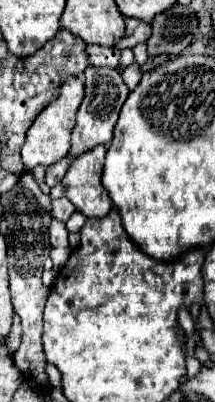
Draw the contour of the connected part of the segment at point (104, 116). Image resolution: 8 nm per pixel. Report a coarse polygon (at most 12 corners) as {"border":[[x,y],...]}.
{"border":[[88,67],[70,155],[108,145],[128,87]]}

